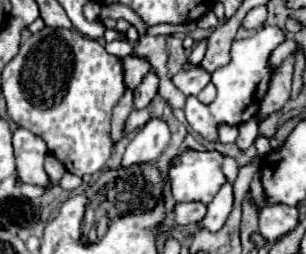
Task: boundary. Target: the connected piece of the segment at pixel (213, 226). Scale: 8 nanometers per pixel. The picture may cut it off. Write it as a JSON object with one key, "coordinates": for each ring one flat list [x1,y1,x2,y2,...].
{"coordinates":[[222,187,216,197,212,199,212,203,208,205,208,213,204,217,204,221,200,221,200,227,208,229,208,231,218,231,222,229,222,225,226,223,230,211,232,211,232,187]]}

